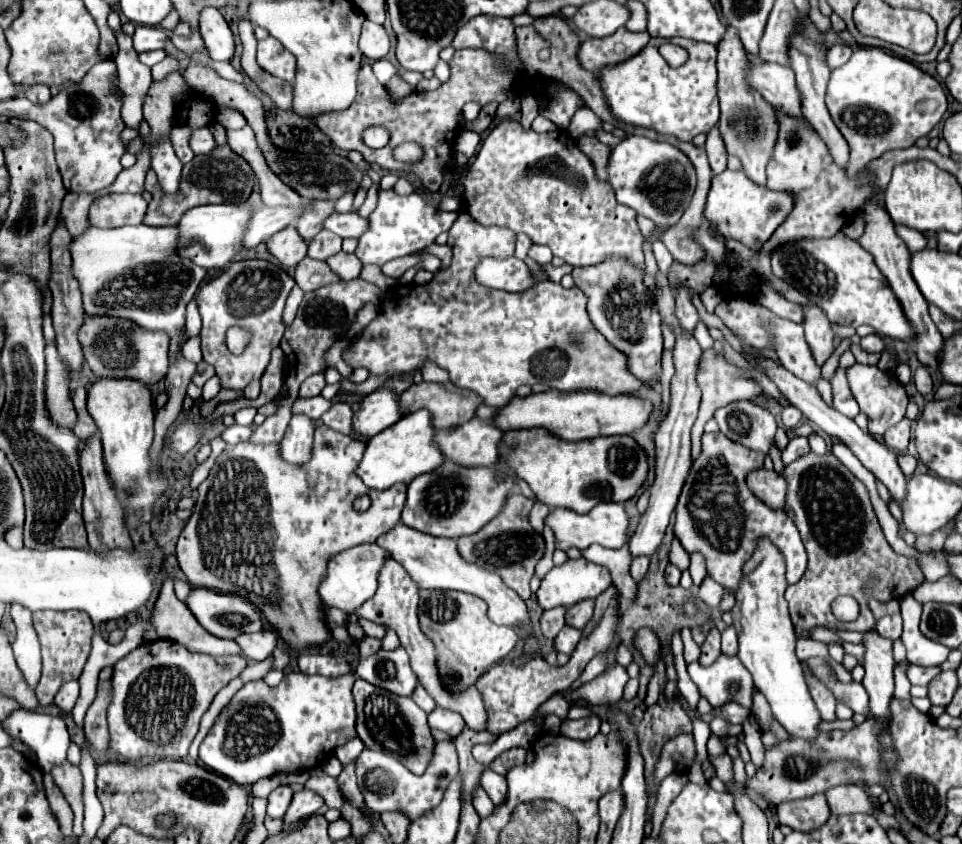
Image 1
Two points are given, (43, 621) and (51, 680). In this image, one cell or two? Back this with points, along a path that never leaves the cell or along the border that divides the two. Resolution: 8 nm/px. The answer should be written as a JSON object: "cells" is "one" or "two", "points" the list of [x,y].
{"cells":"one","points":[[59,664]]}

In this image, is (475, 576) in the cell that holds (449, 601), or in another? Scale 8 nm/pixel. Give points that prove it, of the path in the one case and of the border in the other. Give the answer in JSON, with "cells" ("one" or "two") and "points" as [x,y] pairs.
{"cells":"two","points":[[421,589],[453,590],[473,594],[481,598],[488,605],[488,618],[494,624],[511,626],[520,633]]}

